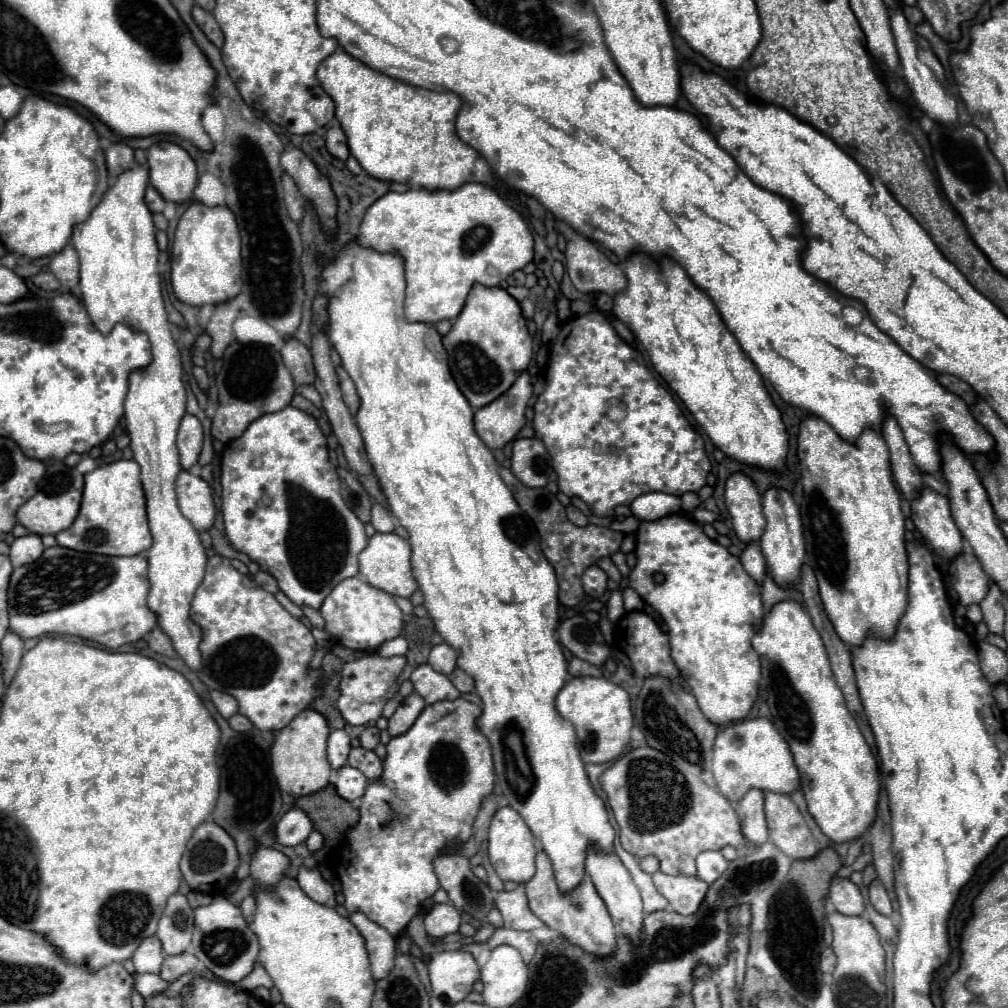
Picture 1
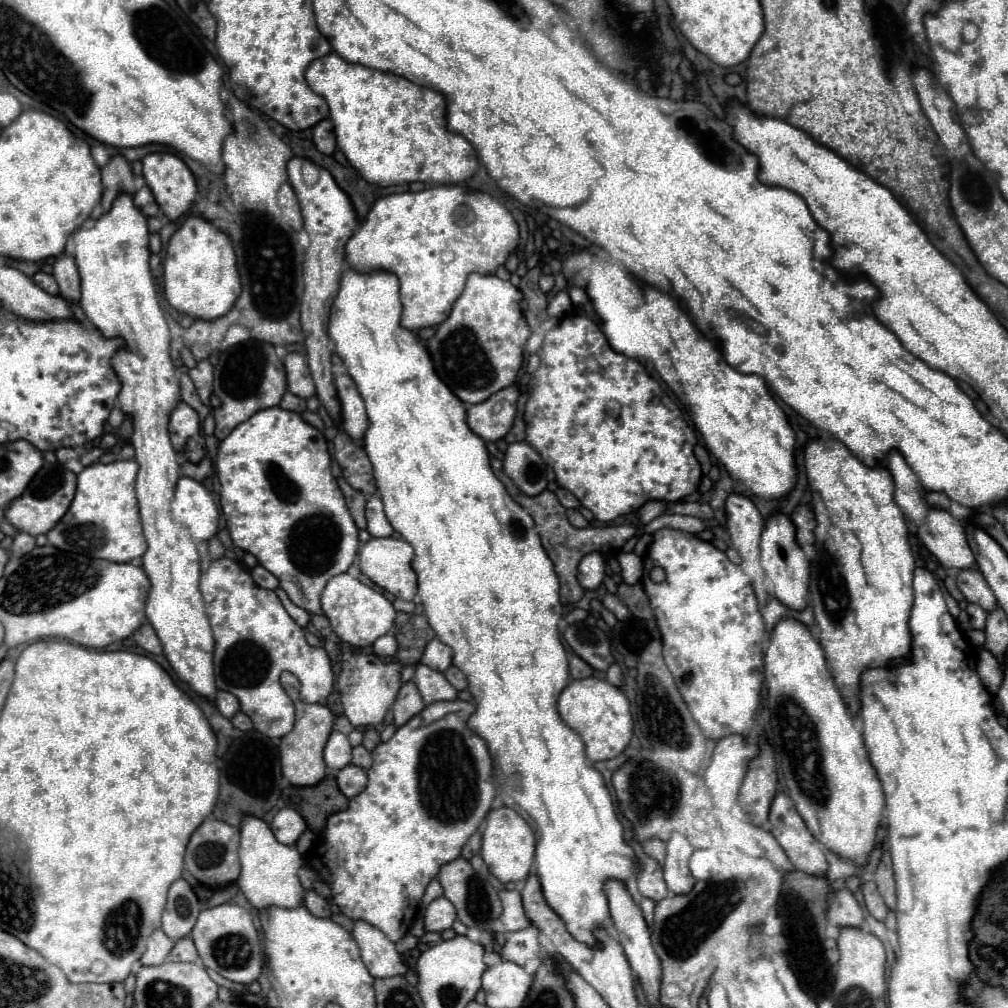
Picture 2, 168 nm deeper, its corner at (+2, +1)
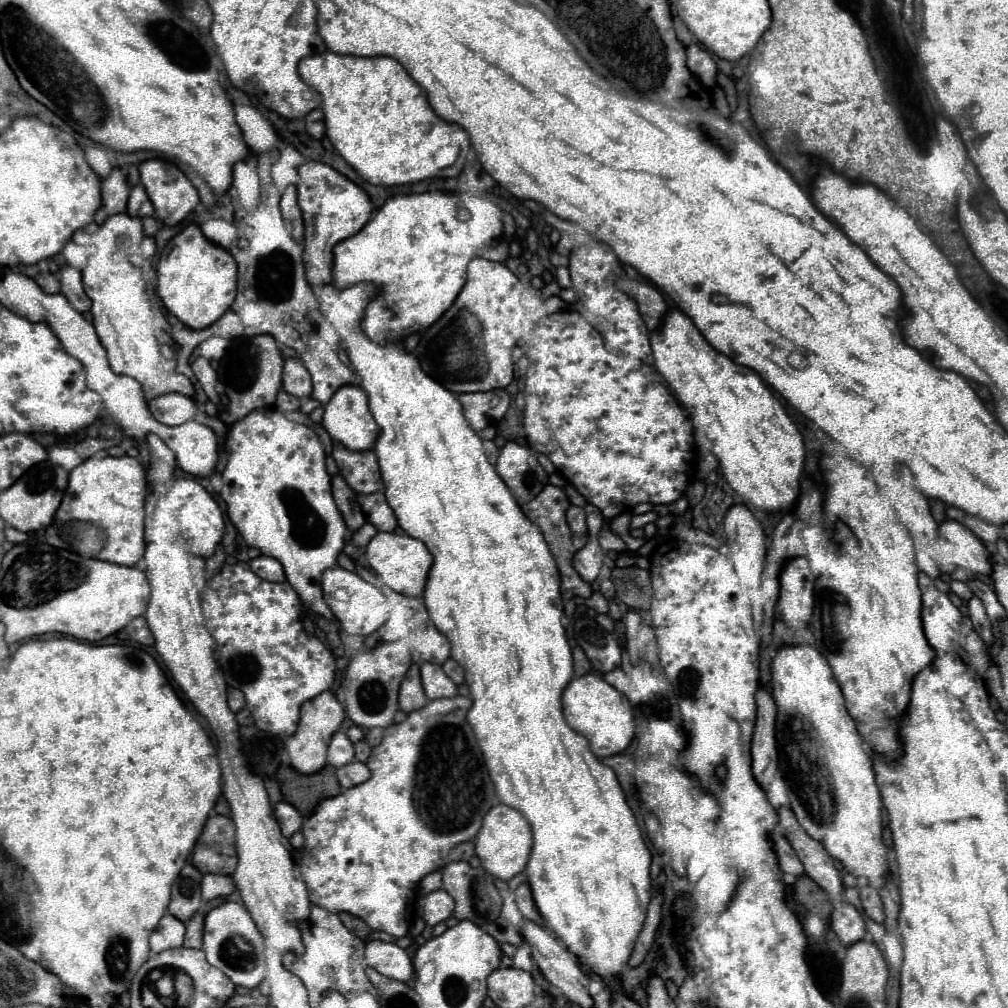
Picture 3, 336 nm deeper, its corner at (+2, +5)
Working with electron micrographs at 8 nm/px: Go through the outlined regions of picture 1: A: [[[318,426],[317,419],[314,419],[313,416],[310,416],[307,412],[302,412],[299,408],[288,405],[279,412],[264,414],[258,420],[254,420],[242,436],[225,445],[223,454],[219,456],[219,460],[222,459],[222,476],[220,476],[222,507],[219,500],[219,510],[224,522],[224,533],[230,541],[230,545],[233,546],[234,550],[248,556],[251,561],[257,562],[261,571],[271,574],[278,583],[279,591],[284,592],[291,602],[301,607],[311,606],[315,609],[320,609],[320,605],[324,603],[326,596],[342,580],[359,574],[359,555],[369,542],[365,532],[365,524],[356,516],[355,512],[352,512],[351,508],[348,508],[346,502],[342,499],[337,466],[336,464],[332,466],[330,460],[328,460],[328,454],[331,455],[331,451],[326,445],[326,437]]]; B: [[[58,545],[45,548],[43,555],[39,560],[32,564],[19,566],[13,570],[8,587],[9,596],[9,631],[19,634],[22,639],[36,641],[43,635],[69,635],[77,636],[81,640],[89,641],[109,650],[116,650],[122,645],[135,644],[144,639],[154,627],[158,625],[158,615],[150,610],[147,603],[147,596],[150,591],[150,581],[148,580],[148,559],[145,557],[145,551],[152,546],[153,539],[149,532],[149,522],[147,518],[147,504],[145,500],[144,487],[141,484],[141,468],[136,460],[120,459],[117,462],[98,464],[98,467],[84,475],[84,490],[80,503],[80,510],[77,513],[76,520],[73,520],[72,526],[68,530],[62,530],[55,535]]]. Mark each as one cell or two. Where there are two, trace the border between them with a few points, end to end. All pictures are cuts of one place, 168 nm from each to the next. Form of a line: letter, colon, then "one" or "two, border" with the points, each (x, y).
A: one
B: two, border (58, 545), (105, 555), (143, 554)

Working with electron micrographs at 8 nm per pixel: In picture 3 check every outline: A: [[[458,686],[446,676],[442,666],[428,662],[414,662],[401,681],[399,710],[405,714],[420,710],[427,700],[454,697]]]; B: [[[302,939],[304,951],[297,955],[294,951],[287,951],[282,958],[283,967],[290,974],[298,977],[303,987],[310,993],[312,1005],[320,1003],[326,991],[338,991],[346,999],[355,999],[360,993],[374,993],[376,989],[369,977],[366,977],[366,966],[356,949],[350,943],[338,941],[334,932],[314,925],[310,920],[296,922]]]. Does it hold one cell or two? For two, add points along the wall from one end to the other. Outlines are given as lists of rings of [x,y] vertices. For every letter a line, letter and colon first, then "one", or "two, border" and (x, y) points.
A: two, border (419, 663), (419, 676), (423, 693), (427, 699)
B: one

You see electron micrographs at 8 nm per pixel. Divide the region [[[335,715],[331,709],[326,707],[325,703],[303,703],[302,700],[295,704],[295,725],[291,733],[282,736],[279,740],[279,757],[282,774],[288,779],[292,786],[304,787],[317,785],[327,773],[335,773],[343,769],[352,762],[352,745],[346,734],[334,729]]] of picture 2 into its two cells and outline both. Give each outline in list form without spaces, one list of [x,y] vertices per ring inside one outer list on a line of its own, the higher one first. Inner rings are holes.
[[[302,700],[295,704],[295,725],[291,733],[282,736],[279,740],[279,757],[282,774],[292,786],[304,787],[317,785],[328,772],[324,761],[324,748],[331,731],[335,726],[335,715],[325,703],[303,703]]]
[[[332,730],[323,752],[328,772],[335,773],[351,764],[352,751],[348,736],[338,730]]]

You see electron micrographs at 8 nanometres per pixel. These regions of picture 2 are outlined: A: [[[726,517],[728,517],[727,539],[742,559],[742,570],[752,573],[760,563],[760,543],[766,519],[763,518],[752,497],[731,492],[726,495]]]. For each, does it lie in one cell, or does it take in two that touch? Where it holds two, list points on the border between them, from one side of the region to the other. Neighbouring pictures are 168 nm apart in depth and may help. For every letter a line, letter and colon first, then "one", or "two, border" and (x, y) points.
A: one

